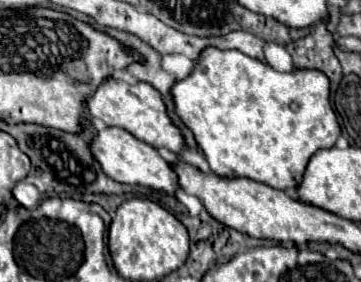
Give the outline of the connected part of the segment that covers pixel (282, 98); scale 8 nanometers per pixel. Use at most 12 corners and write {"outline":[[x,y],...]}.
{"outline":[[206,47],[172,87],[212,171],[296,189],[328,77]]}

